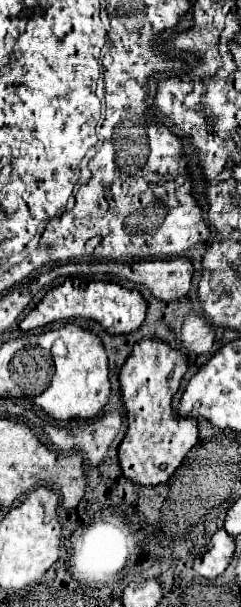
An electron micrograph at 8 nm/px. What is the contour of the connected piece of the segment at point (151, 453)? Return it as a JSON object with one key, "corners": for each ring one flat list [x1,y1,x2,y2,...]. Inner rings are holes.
{"corners":[[144,339,134,345,130,357,120,369,120,395,126,409,128,431,118,447,120,469,126,479,136,485,166,483,186,453,198,441,198,425,194,419,180,419,172,413,172,395,178,391,186,373,186,355,170,349,156,339]]}

